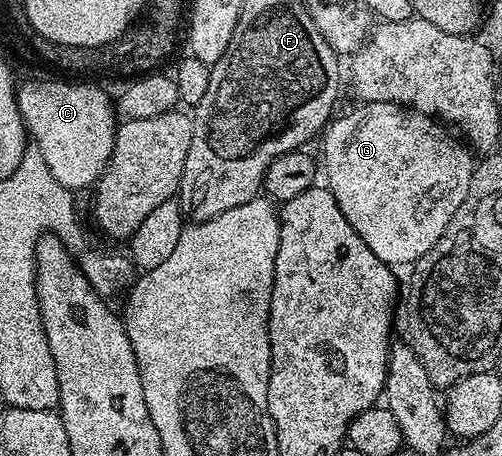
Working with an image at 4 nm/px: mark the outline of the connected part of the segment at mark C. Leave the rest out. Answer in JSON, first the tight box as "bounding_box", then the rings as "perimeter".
{"bounding_box":[16,79,118,191],"perimeter":[[[30,79],[17,86],[16,105],[29,138],[56,182],[79,191],[99,180],[113,153],[118,128],[113,100],[111,103],[100,88],[88,83]]]}

